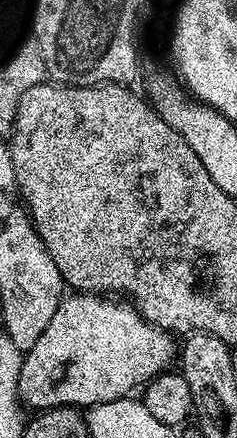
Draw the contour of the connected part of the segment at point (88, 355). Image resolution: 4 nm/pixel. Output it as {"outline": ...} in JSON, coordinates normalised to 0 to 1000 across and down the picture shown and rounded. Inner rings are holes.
{"outline":[[[291,671],[257,683],[253,703],[228,724],[211,724],[211,742],[177,751],[177,769],[143,779],[122,801],[97,804],[76,870],[89,913],[148,934],[367,934],[553,904],[574,881],[586,886],[713,845],[709,826],[734,820],[726,781],[734,774],[713,758],[679,756],[671,747],[616,735],[553,689],[477,687],[430,674]]]}

